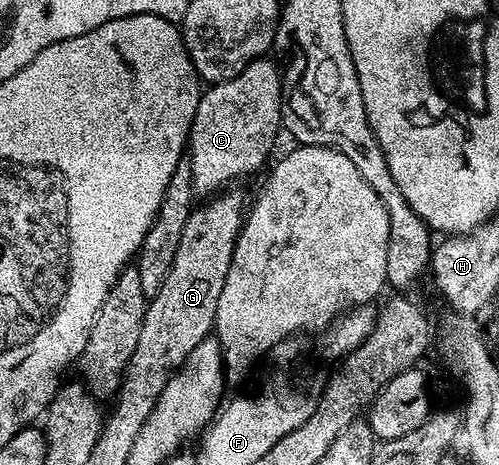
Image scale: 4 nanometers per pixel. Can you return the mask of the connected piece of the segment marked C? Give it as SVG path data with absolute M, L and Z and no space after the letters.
M260 59L249 63L245 67L245 71L241 71L241 75L237 75L233 79L229 79L220 85L212 85L200 96L199 106L195 112L195 118L189 130L189 160L191 162L191 186L196 194L207 193L203 195L215 195L220 191L226 190L230 181L235 181L238 177L243 177L246 173L255 173L263 164L268 164L267 156L271 153L271 148L275 145L275 136L281 133L283 124L283 78L281 76L280 66L275 66L271 59Z

